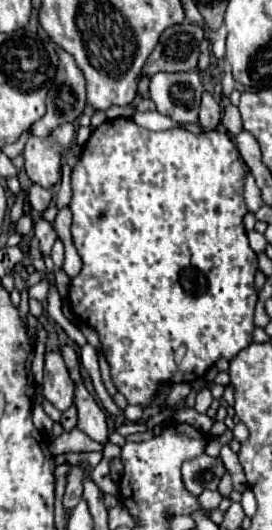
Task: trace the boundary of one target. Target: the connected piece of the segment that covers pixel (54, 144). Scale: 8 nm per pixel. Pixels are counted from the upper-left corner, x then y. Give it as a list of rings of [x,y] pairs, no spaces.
[[[73,124],[58,126],[49,136],[37,138],[31,136],[25,144],[25,170],[31,182],[53,188],[61,182],[61,162],[67,148],[70,148],[76,138]]]

